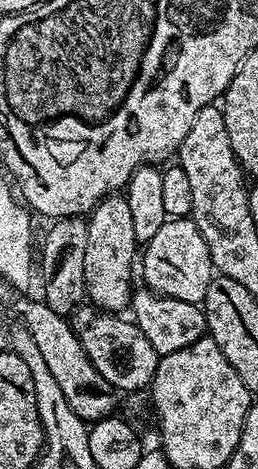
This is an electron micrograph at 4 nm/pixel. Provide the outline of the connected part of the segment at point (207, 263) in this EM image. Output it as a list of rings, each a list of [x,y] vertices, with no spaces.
[[[168,218],[165,220],[164,225],[161,226],[161,230],[157,231],[151,241],[145,244],[145,247],[141,252],[141,262],[143,258],[143,280],[148,289],[153,292],[158,292],[160,296],[168,296],[174,300],[180,300],[181,302],[189,302],[190,304],[202,305],[206,298],[206,290],[209,289],[209,284],[213,279],[213,265],[211,263],[211,255],[209,254],[209,246],[205,246],[205,238],[201,238],[201,230],[197,230],[194,220],[190,218]]]

